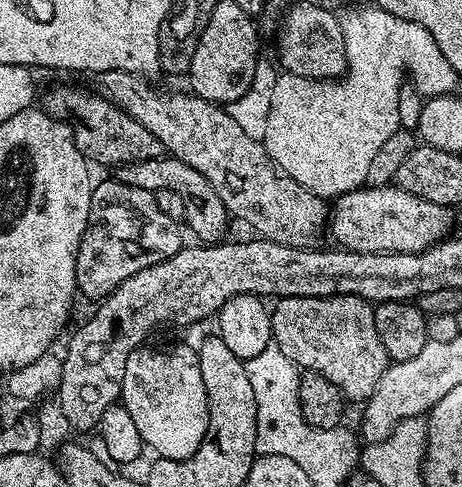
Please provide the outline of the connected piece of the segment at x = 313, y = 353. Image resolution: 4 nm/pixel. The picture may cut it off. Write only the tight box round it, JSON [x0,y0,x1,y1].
[271,297,389,403]

